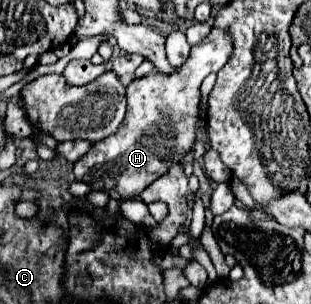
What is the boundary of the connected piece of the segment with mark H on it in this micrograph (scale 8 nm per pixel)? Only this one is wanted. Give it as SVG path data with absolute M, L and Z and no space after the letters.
M213 28L209 36L205 36L199 44L191 48L189 58L185 60L183 66L175 68L171 74L163 72L153 72L143 78L135 78L127 86L127 114L125 120L121 122L119 130L99 142L93 144L93 148L73 166L75 180L85 182L91 186L91 190L115 190L121 198L137 198L149 184L153 184L159 176L169 172L169 168L175 162L181 162L193 148L195 144L195 130L199 122L199 86L209 76L211 72L217 72L225 66L227 58L231 56L231 38L227 32Z

